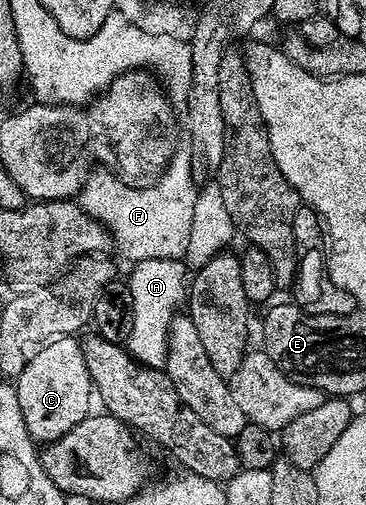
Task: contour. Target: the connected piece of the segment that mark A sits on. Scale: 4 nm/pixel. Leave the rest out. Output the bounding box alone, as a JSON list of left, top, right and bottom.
[125,259,189,369]

